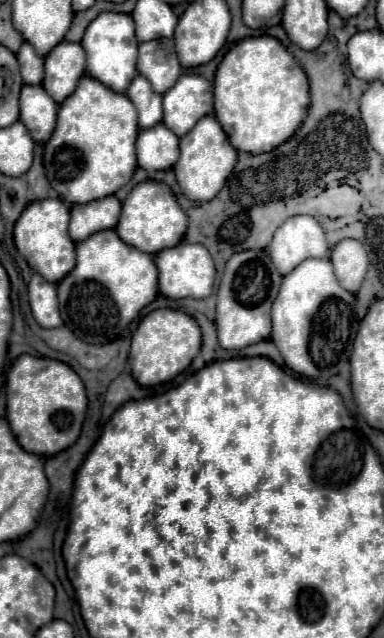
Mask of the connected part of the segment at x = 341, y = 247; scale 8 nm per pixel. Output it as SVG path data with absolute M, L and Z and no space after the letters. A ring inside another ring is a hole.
M344 239L332 247L332 257L336 279L346 287L346 291L356 293L368 271L368 253L360 241Z

